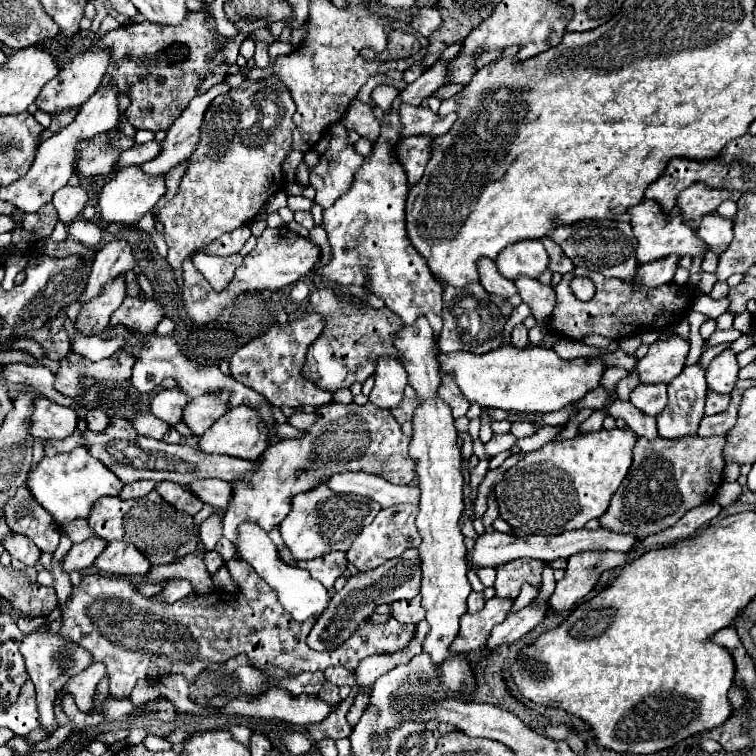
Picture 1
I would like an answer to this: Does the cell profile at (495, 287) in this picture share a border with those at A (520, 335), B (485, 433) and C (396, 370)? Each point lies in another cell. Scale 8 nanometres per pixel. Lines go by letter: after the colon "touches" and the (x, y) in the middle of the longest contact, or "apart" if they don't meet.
A: apart
B: apart
C: apart

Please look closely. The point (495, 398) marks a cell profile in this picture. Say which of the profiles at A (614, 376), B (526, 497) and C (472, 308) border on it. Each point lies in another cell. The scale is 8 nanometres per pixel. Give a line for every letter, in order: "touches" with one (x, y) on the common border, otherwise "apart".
A: touches (602, 375)
B: apart
C: touches (472, 352)

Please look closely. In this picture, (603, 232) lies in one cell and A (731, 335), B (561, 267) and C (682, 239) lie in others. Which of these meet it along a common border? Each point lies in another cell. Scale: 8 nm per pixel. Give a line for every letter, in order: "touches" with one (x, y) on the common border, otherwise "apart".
A: apart
B: touches (561, 249)
C: touches (636, 243)

